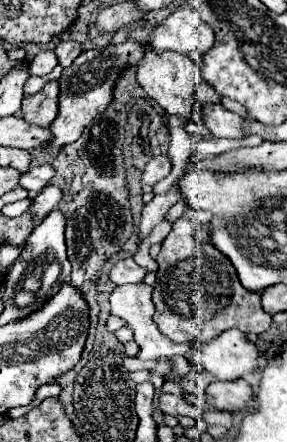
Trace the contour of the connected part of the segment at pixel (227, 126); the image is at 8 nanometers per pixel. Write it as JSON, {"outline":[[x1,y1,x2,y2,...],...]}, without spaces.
{"outline":[[204,105,200,109,200,117,204,117,204,123,214,137,244,139,244,125,240,125,242,117,222,105]]}

